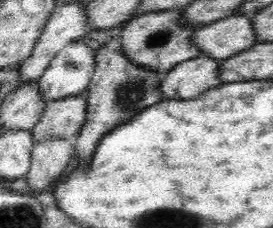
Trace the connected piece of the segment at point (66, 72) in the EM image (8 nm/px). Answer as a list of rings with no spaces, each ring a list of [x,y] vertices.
[[[85,40],[67,43],[37,81],[45,103],[77,97],[87,91],[95,72],[95,50]]]

